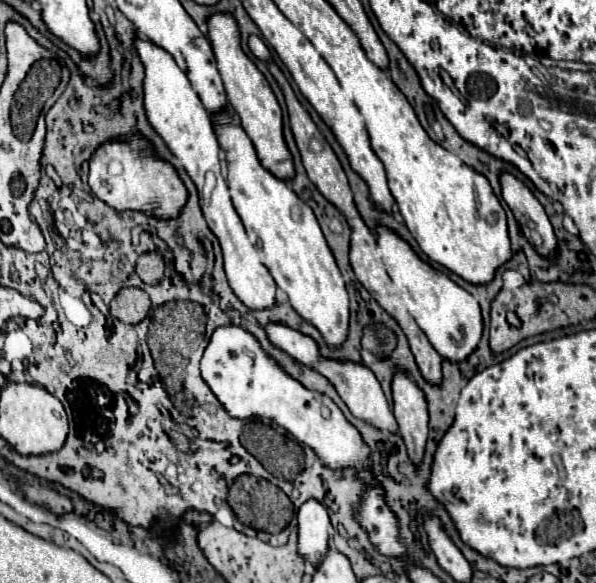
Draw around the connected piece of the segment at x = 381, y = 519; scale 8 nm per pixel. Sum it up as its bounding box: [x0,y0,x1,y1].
[358,488,406,556]

